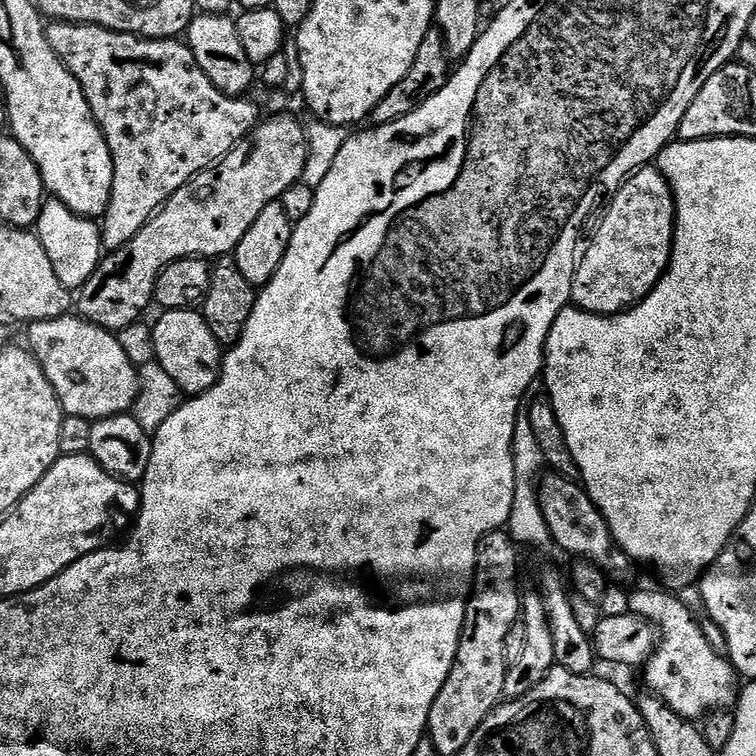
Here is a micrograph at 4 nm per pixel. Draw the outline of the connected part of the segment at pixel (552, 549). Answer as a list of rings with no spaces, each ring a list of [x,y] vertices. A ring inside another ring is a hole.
[[[536,377],[534,382],[527,387],[527,392],[519,404],[518,418],[515,419],[514,439],[511,442],[511,457],[514,458],[515,496],[511,507],[510,518],[506,525],[506,531],[518,546],[524,546],[526,544],[528,546],[534,546],[542,552],[550,552],[551,560],[558,563],[555,565],[564,566],[571,561],[572,557],[568,552],[562,550],[557,543],[553,542],[549,527],[546,526],[546,520],[542,517],[541,504],[538,502],[537,496],[537,480],[545,467],[545,463],[542,450],[539,449],[538,438],[535,437],[534,430],[531,429],[529,408],[534,398],[540,396],[543,390],[543,379]]]

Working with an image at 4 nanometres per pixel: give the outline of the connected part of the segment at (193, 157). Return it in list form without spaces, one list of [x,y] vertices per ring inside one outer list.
[[[63,22],[49,23],[46,28],[46,35],[54,54],[58,54],[58,58],[64,63],[66,70],[70,70],[70,74],[74,74],[74,78],[78,78],[78,82],[86,94],[86,102],[90,106],[90,110],[110,146],[110,154],[114,158],[114,186],[104,215],[99,221],[100,242],[105,253],[126,246],[126,242],[130,242],[130,238],[134,238],[134,234],[138,234],[138,230],[142,230],[142,226],[146,226],[146,222],[150,222],[150,218],[159,212],[160,207],[175,192],[182,190],[182,186],[186,186],[186,182],[194,179],[199,172],[205,172],[207,168],[212,167],[226,154],[230,154],[230,150],[234,150],[234,146],[238,146],[238,142],[242,142],[248,137],[248,133],[258,123],[256,104],[254,101],[248,100],[252,98],[228,96],[222,90],[218,90],[218,86],[214,86],[214,82],[210,82],[210,78],[206,78],[206,74],[202,74],[202,66],[198,66],[192,49],[188,47],[183,39],[145,40],[144,37],[133,36],[130,32],[115,32],[109,28],[94,26],[93,24],[65,24]]]

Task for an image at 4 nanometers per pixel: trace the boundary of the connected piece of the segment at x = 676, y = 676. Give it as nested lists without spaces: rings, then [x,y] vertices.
[[[644,588],[634,593],[627,604],[633,616],[650,621],[658,633],[656,648],[642,668],[644,680],[648,683],[647,691],[662,698],[662,702],[666,702],[674,714],[693,722],[703,721],[705,716],[713,712],[731,709],[737,703],[742,688],[741,677],[732,661],[719,647],[716,649],[708,641],[703,626],[676,597],[679,595],[657,588]]]

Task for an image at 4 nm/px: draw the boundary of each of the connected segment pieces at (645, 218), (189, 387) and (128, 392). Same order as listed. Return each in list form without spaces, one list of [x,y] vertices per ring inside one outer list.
[[[645,166],[637,169],[613,193],[611,200],[585,254],[583,251],[577,263],[571,284],[571,301],[575,307],[596,315],[615,315],[639,304],[664,276],[669,258],[672,257],[676,203],[668,180],[661,175],[658,168]]]
[[[165,311],[163,315],[164,317],[157,322],[156,329],[152,332],[152,344],[156,347],[155,363],[160,364],[162,370],[166,370],[166,374],[170,374],[170,378],[174,378],[174,382],[178,382],[181,393],[187,394],[189,397],[200,396],[206,390],[213,388],[220,378],[222,345],[214,338],[214,334],[210,334],[210,326],[206,326],[204,317],[199,311]]]
[[[69,314],[46,322],[34,322],[27,325],[26,332],[28,332],[26,347],[33,358],[40,363],[40,369],[46,374],[60,407],[67,415],[95,422],[131,413],[140,389],[140,374],[137,365],[135,363],[132,365],[127,350],[112,337],[115,335],[109,329],[91,324],[89,320],[79,315]]]

